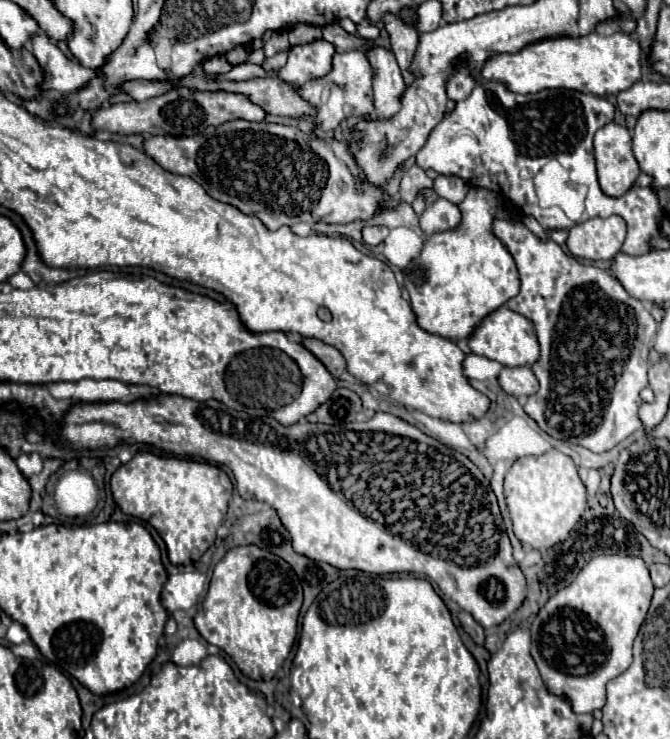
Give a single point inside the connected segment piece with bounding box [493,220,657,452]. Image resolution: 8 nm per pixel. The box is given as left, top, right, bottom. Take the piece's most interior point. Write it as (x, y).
(594, 336)

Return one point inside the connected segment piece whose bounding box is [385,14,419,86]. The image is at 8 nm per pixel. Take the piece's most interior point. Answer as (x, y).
(404, 42)

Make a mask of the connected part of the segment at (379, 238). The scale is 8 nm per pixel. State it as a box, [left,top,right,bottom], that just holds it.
[363,226,389,246]

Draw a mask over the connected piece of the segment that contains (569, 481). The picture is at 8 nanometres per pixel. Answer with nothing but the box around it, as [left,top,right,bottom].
[505,448,585,550]

